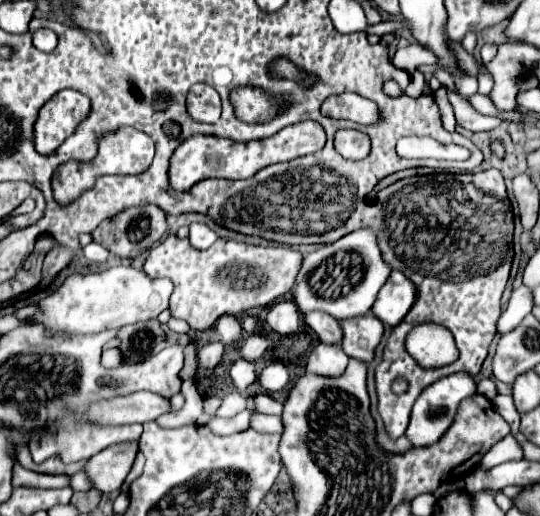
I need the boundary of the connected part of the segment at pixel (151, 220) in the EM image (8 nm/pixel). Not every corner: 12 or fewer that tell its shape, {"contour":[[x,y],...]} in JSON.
{"contour":[[130,207],[90,235],[116,257],[138,257],[166,233],[158,207]]}

